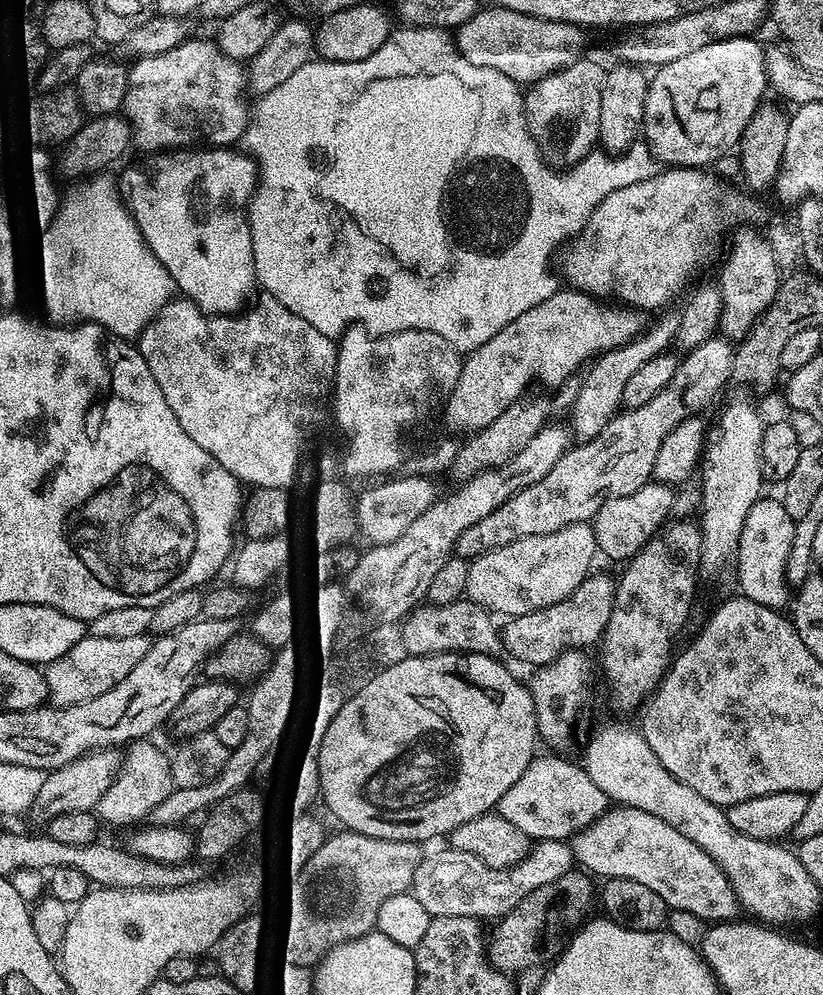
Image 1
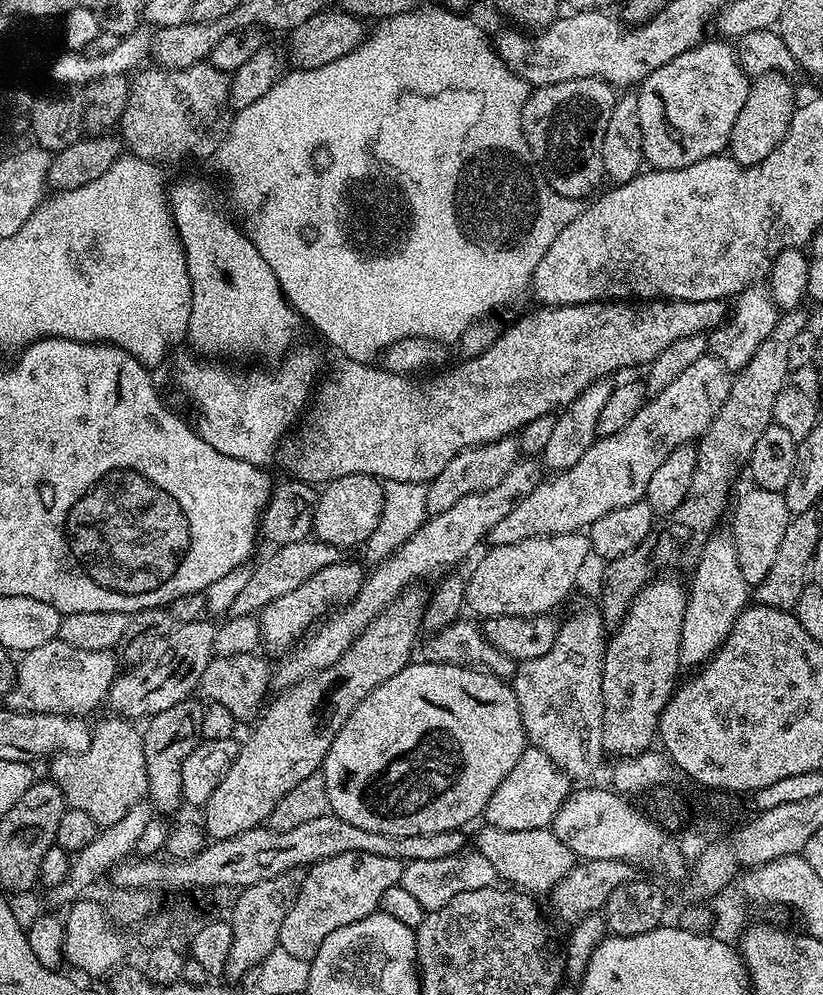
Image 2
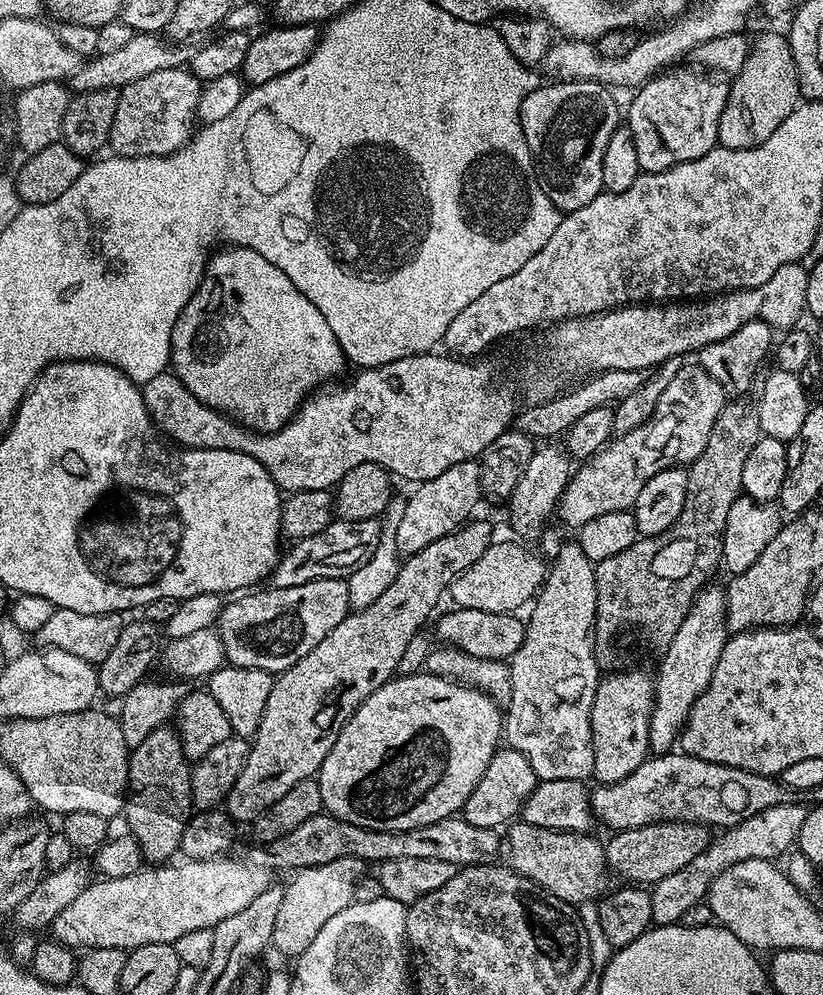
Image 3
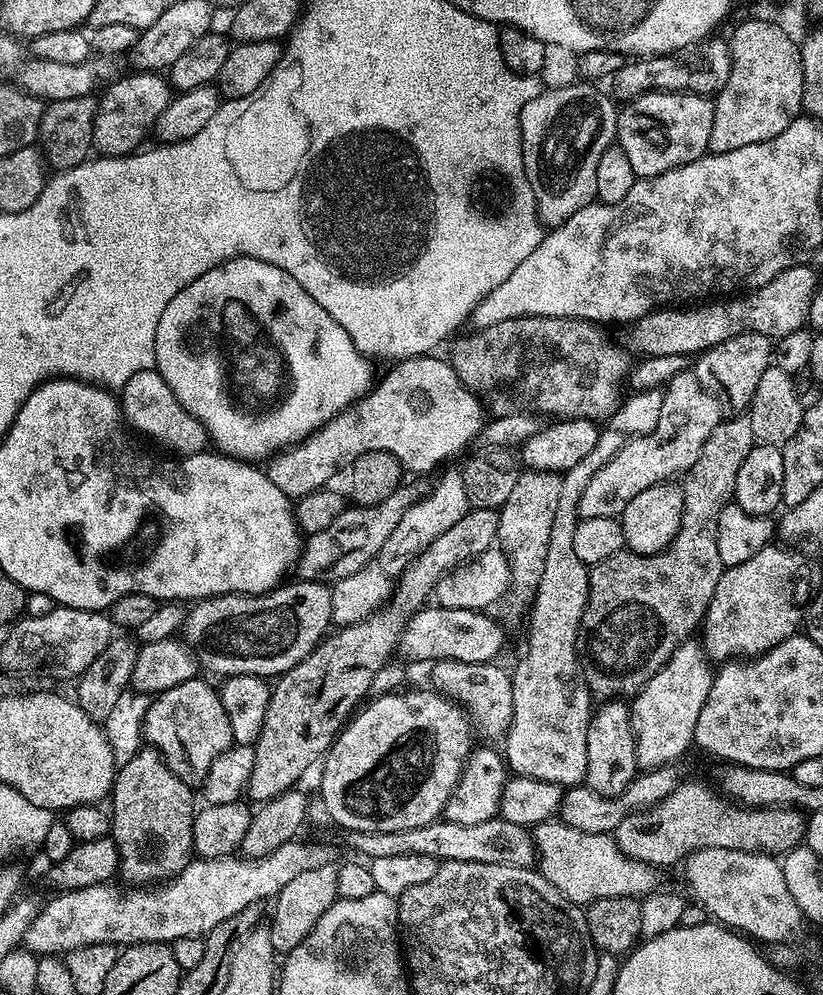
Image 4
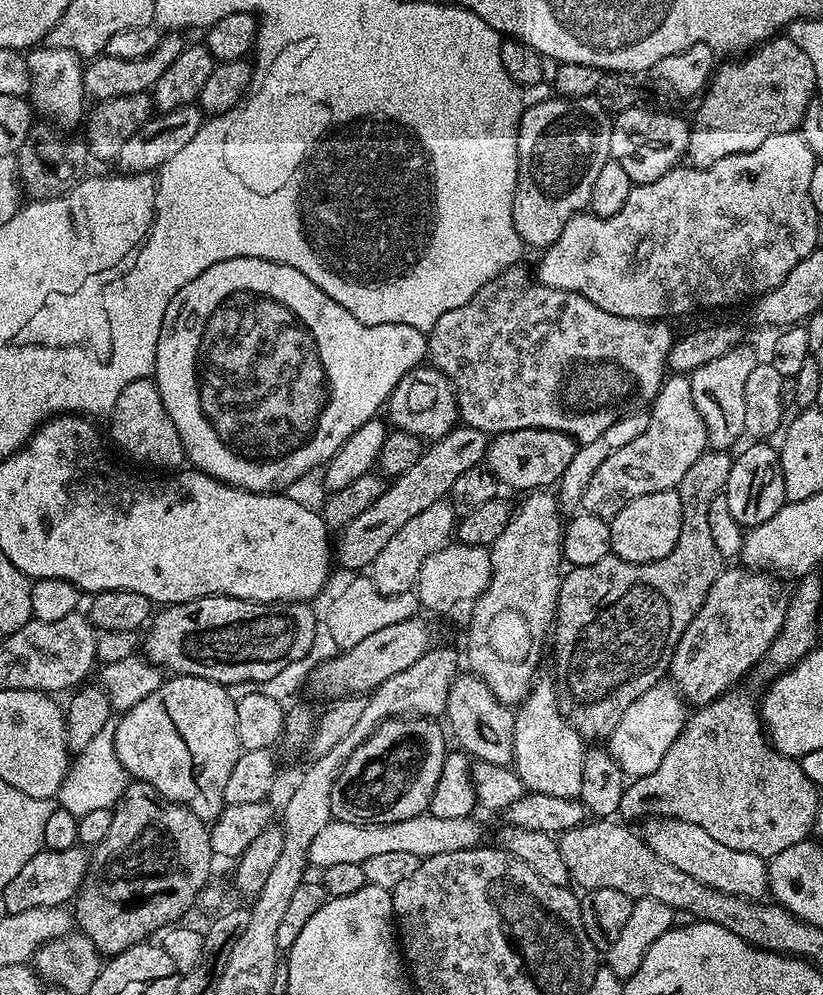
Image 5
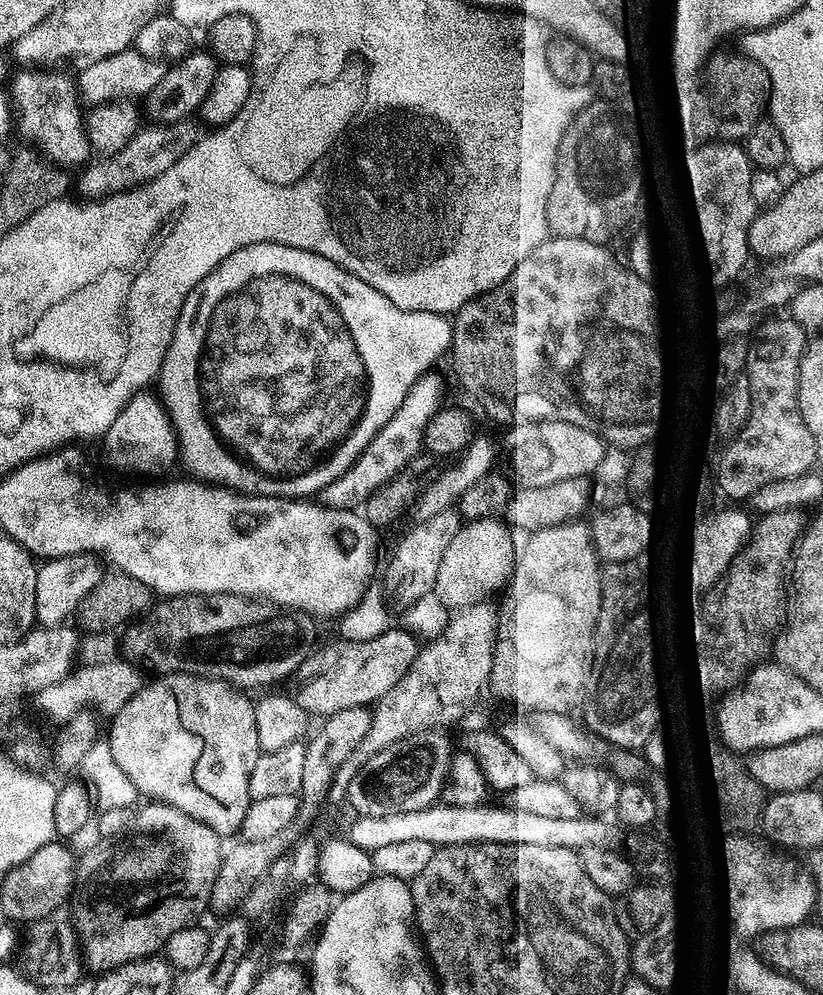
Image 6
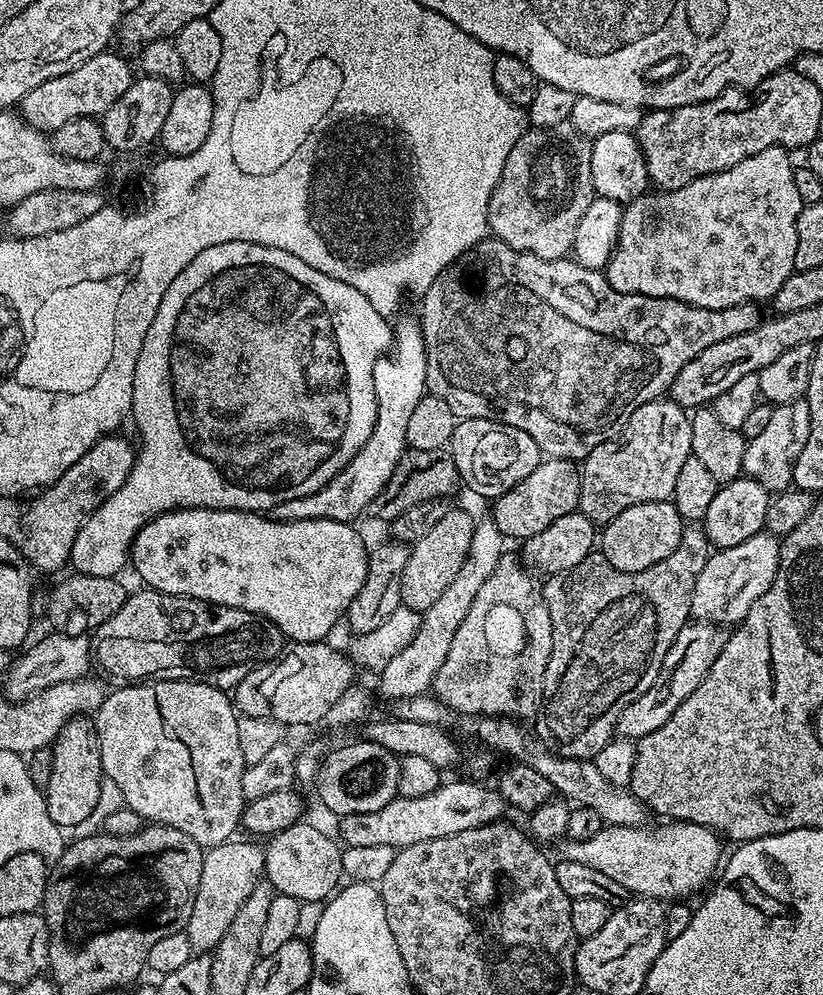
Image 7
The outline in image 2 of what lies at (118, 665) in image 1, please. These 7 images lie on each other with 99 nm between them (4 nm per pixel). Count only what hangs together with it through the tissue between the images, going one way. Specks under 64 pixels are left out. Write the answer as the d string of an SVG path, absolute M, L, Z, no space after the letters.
M62 639L46 642L38 650L19 657L16 682L6 697L7 707L15 712L53 712L63 716L87 717L100 703L109 699L118 675L118 660L112 652L78 650Z

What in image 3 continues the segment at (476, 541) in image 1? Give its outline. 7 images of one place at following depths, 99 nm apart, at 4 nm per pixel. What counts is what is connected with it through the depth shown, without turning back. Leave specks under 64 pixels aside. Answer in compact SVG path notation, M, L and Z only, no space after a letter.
M685 362L682 370L666 386L662 398L658 398L658 406L654 406L654 414L642 426L630 430L626 434L616 436L608 441L600 451L589 456L573 471L572 481L566 486L558 505L558 520L569 524L572 530L579 530L590 518L598 518L602 514L614 514L614 510L629 511L636 503L642 486L654 478L654 474L662 474L662 470L677 466L691 465L692 461L706 450L706 442L710 439L710 430L714 430L714 422L718 422L718 414L722 414L726 403L726 393L706 370L696 362Z

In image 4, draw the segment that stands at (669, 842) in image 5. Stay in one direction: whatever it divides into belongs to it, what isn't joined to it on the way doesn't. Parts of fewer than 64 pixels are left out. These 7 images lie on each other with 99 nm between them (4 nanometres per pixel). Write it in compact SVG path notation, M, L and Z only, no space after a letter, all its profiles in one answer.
M704 847L691 852L682 864L695 901L721 925L763 943L781 943L804 917L786 886L781 863L769 853Z

